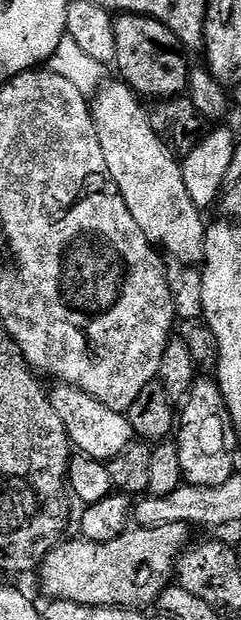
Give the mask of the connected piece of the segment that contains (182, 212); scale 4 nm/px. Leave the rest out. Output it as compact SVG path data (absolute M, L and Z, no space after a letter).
M109 81L101 85L90 102L94 128L98 134L98 144L102 146L102 156L106 156L106 168L112 178L112 183L118 188L122 200L126 200L126 208L130 208L130 216L134 216L134 224L142 228L142 232L152 243L153 247L165 250L180 264L196 264L204 257L204 232L206 221L201 207L190 200L186 192L186 184L182 180L181 163L177 161L171 150L158 140L154 128L148 119L148 110L142 105L135 90L124 85L123 81Z

